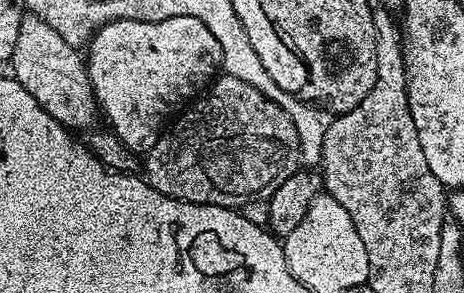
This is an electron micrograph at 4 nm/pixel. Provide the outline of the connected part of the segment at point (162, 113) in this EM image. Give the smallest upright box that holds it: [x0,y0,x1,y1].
[85,16,223,152]

